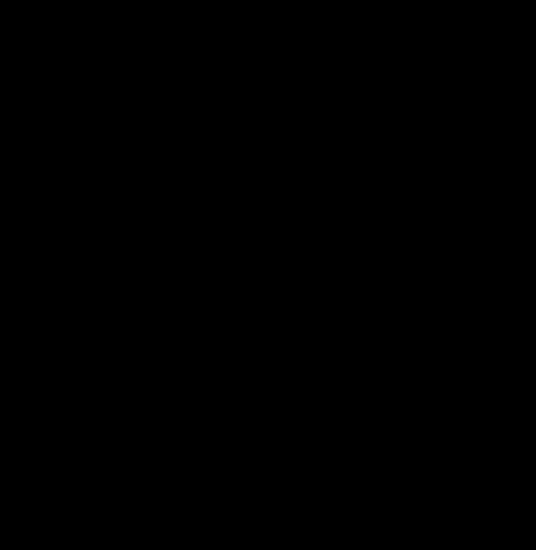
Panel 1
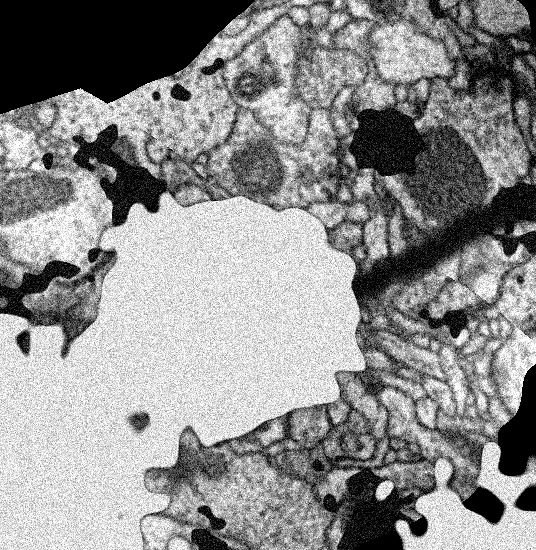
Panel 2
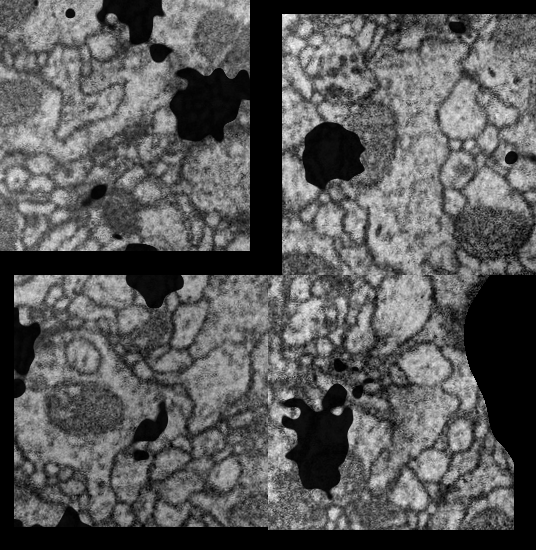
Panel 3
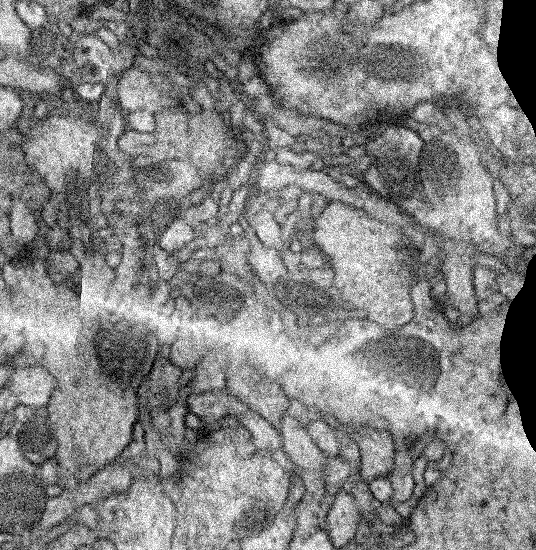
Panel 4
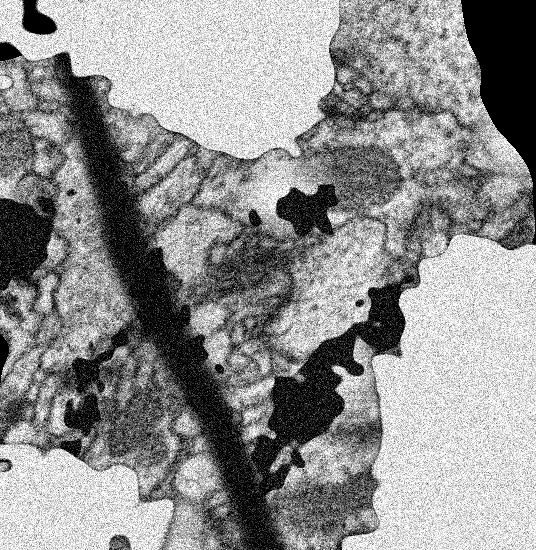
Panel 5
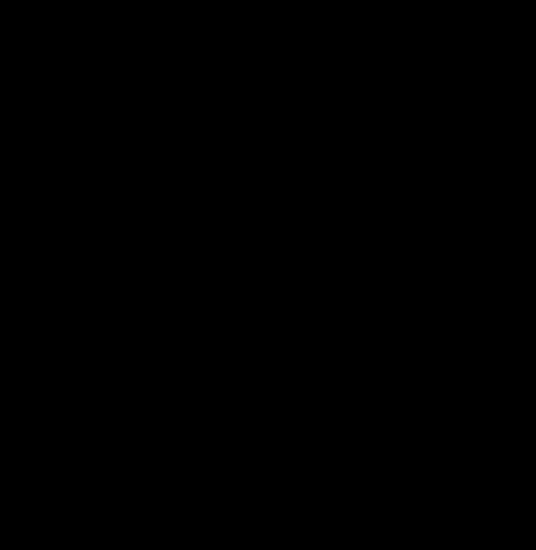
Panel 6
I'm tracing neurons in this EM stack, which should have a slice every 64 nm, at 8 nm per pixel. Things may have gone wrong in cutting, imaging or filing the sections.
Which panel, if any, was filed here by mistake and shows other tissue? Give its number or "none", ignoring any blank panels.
2

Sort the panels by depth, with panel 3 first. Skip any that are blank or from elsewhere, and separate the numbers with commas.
3, 4, 5

